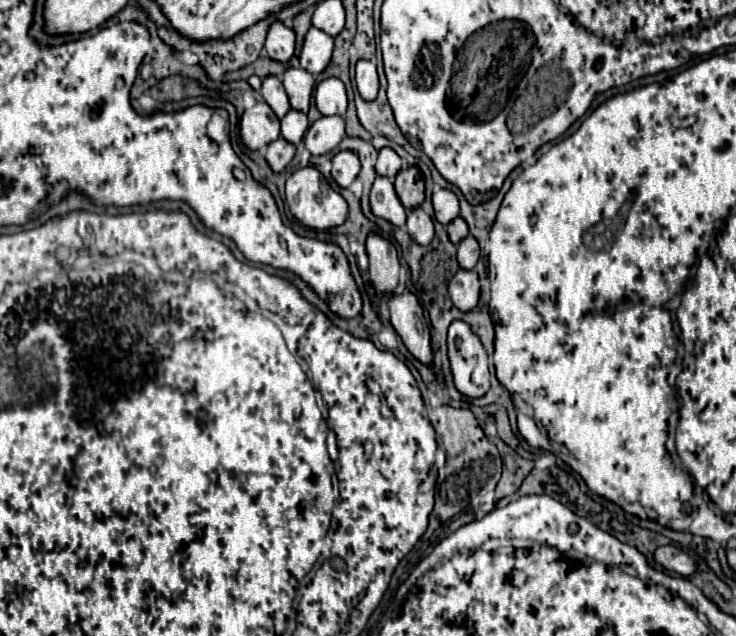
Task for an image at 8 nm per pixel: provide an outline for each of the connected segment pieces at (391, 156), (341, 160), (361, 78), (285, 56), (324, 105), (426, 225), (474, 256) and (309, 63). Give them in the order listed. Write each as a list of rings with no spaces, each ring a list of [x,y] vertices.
[[[383,147],[383,149],[379,149],[379,159],[375,165],[377,175],[385,175],[385,177],[393,179],[399,173],[401,163],[403,163],[403,159],[391,147]]]
[[[339,151],[333,157],[331,175],[339,187],[349,187],[353,179],[359,175],[359,171],[361,171],[361,163],[353,151]]]
[[[359,59],[357,61],[357,73],[355,73],[357,89],[363,99],[375,99],[377,89],[379,89],[379,79],[377,79],[377,67],[369,59]]]
[[[275,21],[269,27],[265,49],[267,49],[269,57],[275,59],[275,61],[289,61],[293,51],[295,51],[295,33],[293,33],[293,29],[289,29],[281,21]]]
[[[337,77],[323,79],[315,89],[315,103],[321,115],[345,115],[347,111],[347,93],[345,85]]]
[[[415,207],[413,211],[407,213],[405,227],[407,227],[409,235],[413,237],[413,241],[417,241],[421,245],[431,243],[431,239],[433,239],[433,221],[421,207]]]
[[[467,235],[457,243],[457,261],[463,269],[473,269],[479,259],[479,243],[473,235]]]
[[[311,27],[307,31],[305,43],[303,43],[303,49],[299,55],[301,67],[313,75],[319,75],[329,65],[331,53],[333,53],[333,37],[323,33],[317,27]]]

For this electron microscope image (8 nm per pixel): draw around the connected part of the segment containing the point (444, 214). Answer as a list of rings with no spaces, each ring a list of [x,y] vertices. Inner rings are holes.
[[[439,189],[433,193],[433,207],[435,207],[435,217],[441,225],[451,223],[459,215],[459,199],[449,189]]]

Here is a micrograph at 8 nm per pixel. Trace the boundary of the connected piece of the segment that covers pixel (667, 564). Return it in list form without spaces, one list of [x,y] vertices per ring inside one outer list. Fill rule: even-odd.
[[[677,545],[659,547],[659,549],[655,551],[655,561],[657,561],[659,565],[663,565],[665,569],[675,571],[675,573],[679,573],[679,575],[683,575],[683,577],[689,577],[689,575],[697,573],[697,563],[695,563],[695,559],[693,559],[687,551],[683,551],[681,547],[677,547]]]

